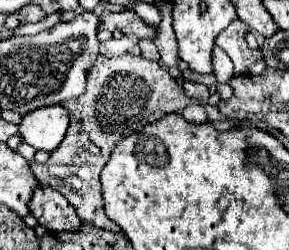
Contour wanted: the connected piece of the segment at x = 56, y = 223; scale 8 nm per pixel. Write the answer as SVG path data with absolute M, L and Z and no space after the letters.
M37 185L33 189L29 211L39 221L39 225L51 233L73 231L81 225L81 219L77 217L75 209L71 209L69 201L59 191L45 185Z

